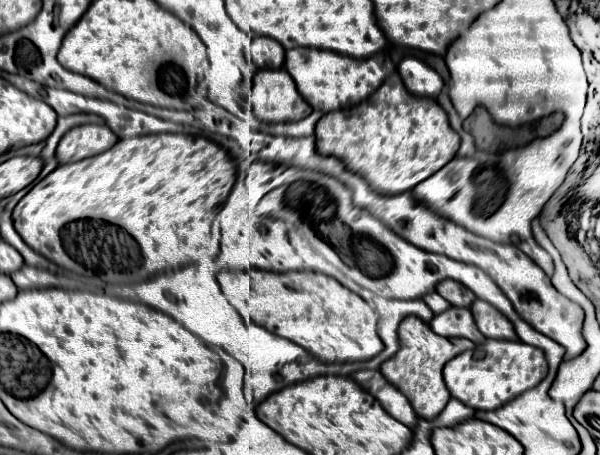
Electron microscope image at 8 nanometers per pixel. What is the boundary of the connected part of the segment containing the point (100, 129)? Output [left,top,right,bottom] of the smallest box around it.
[57,124,117,164]

